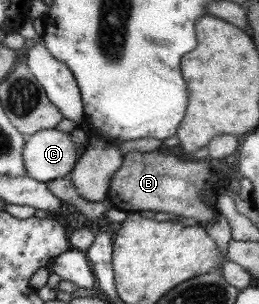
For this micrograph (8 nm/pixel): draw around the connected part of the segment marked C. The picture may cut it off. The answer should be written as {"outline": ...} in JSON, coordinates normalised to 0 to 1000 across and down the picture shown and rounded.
{"outline":[[[212,421],[124,438],[85,484],[93,566],[139,599],[181,602],[263,579],[297,516],[270,438]]]}

